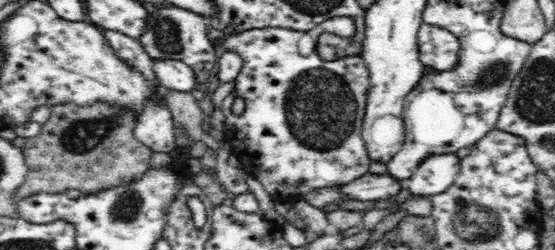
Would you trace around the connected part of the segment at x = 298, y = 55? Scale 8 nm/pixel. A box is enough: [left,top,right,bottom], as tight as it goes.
[213,16,371,205]

